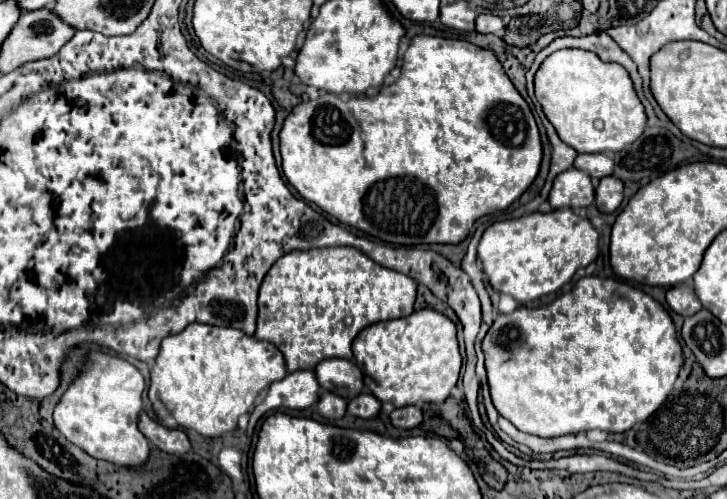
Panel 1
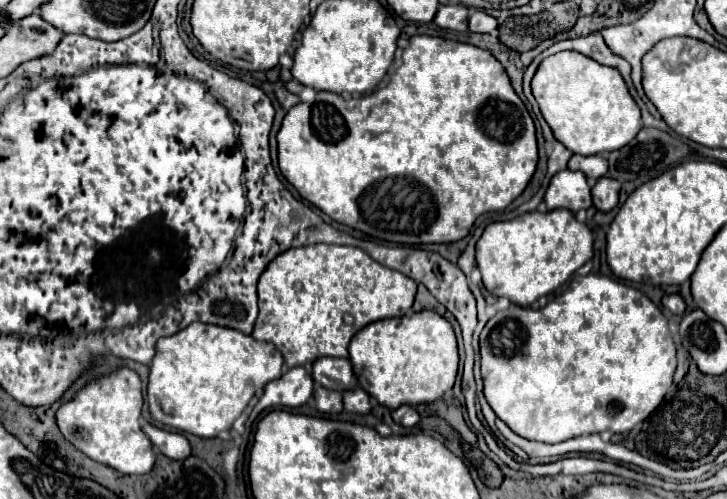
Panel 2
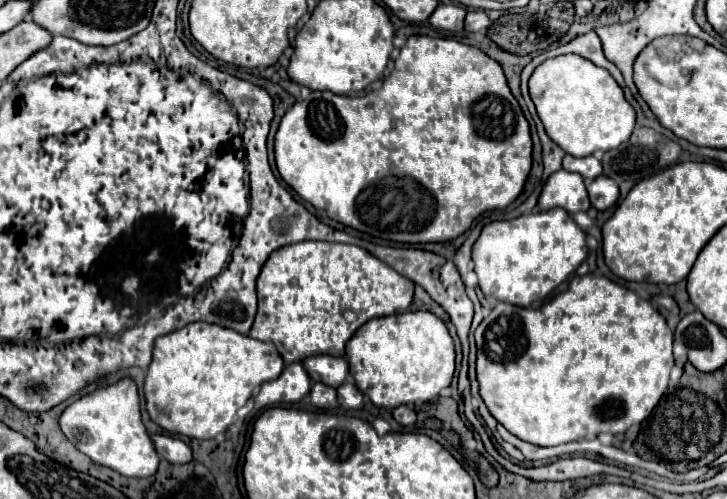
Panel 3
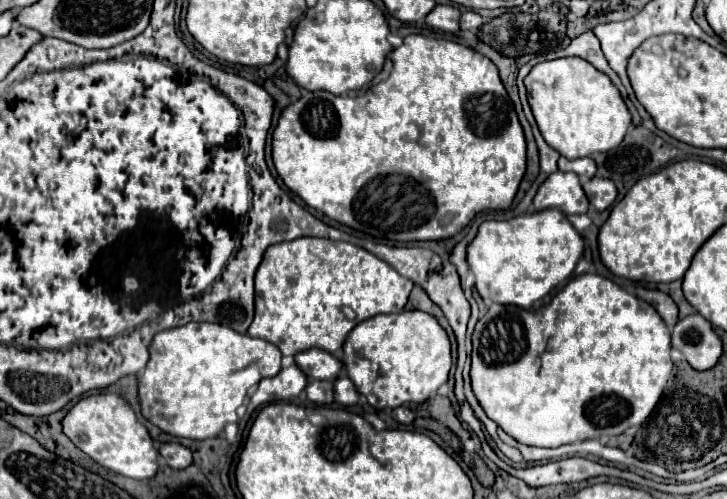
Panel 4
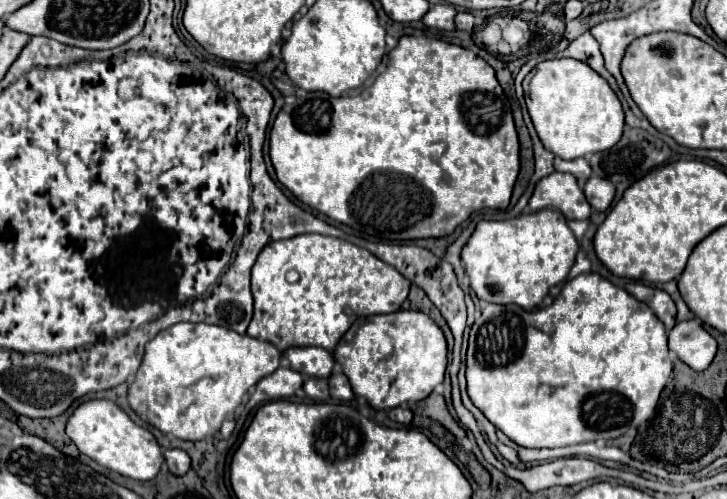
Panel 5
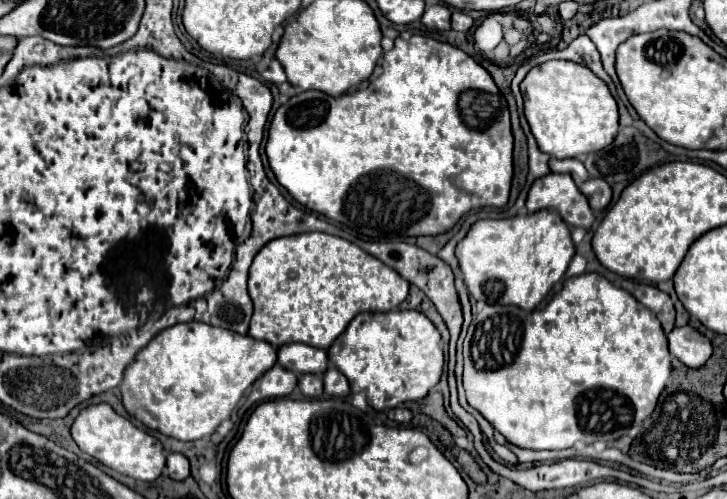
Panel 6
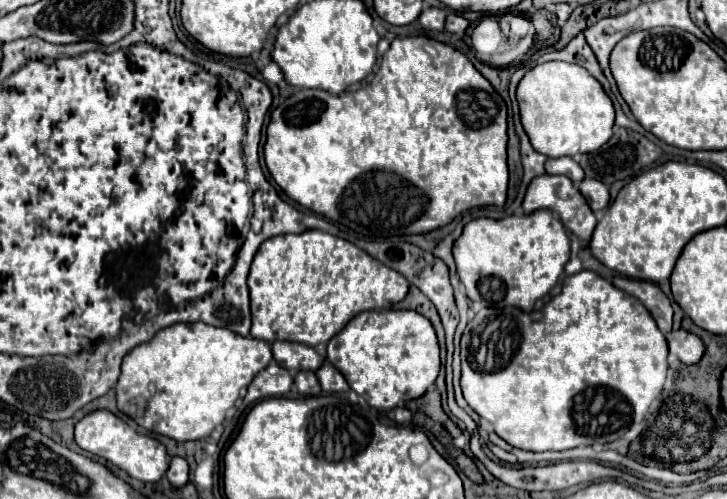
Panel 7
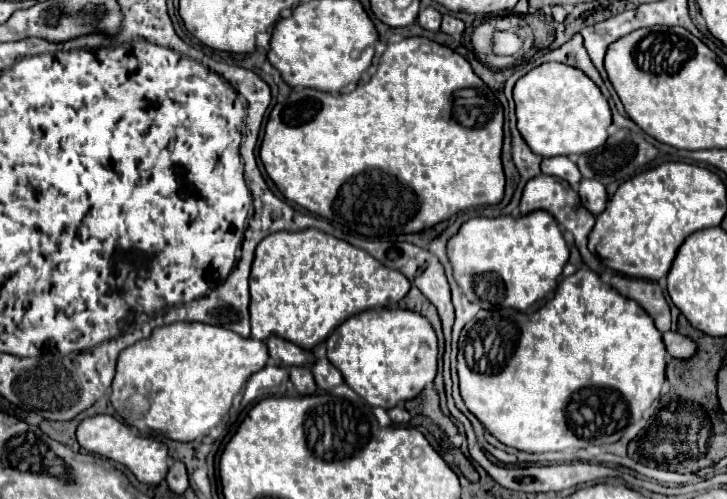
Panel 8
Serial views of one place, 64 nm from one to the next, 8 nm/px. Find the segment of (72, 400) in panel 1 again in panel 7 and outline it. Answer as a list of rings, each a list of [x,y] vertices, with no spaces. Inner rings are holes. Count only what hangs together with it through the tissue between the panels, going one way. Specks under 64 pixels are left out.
[[[96,410],[84,416],[76,424],[76,444],[90,454],[106,458],[108,462],[116,464],[118,468],[126,470],[132,478],[142,480],[142,482],[158,482],[168,470],[166,446],[158,442],[156,438],[138,434],[132,426],[128,426],[124,420],[120,420],[108,410]]]

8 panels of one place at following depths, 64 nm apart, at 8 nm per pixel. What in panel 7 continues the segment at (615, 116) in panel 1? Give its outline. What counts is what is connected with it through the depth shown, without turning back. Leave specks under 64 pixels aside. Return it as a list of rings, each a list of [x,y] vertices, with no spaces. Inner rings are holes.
[[[544,62],[526,72],[516,88],[520,122],[536,152],[560,158],[598,150],[612,136],[614,106],[600,82],[582,66],[568,62]]]

